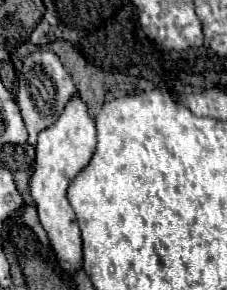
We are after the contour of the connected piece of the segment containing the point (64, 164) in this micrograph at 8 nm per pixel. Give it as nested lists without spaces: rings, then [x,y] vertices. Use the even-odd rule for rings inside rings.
[[[73,94],[73,98],[67,102],[57,122],[41,130],[41,134],[37,136],[37,144],[35,144],[35,152],[37,152],[35,172],[29,182],[31,196],[35,200],[41,226],[45,228],[61,266],[69,272],[81,268],[81,234],[79,234],[75,212],[71,204],[67,202],[65,192],[67,192],[69,182],[77,176],[77,172],[83,170],[87,162],[91,160],[93,150],[95,150],[95,136],[97,136],[95,122],[87,112],[85,102],[81,100],[79,94]]]

